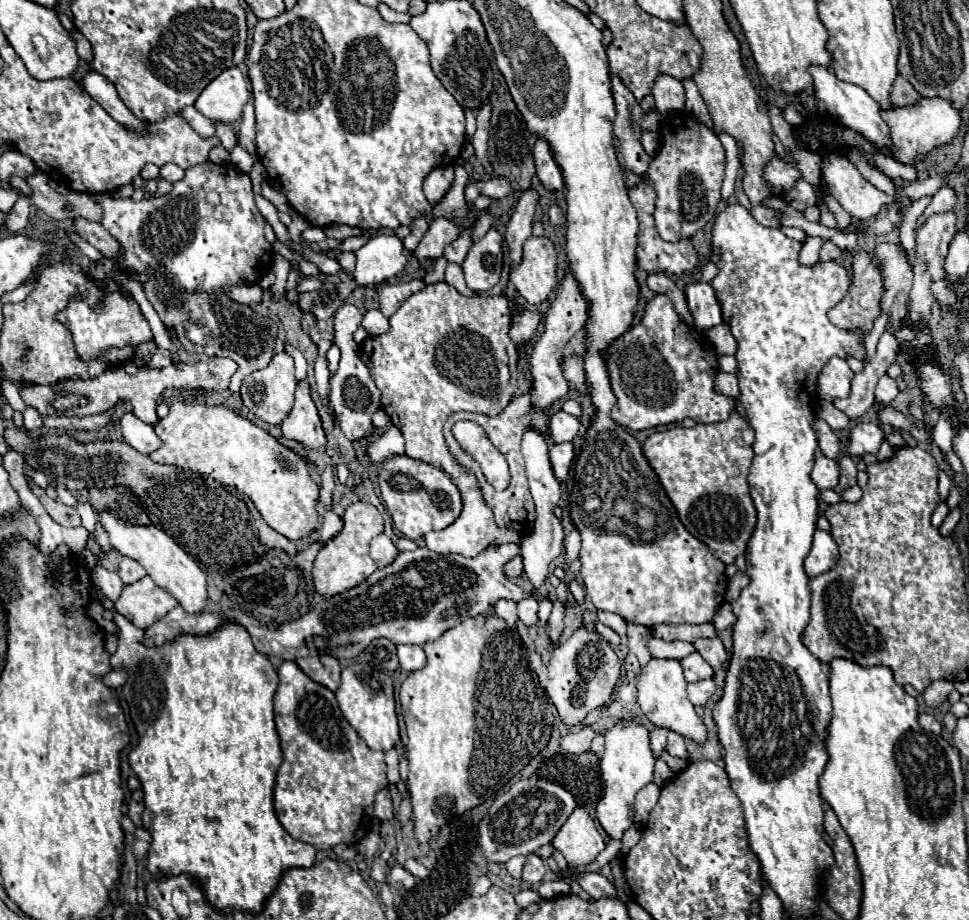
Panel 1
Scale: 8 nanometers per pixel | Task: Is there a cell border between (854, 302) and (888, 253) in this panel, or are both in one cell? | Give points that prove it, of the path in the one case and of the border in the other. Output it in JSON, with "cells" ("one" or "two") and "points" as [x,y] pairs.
{"cells":"two","points":[[876,257],[878,262],[880,262],[881,264],[881,269],[883,270],[885,286],[885,294],[883,295],[880,304],[881,311]]}

